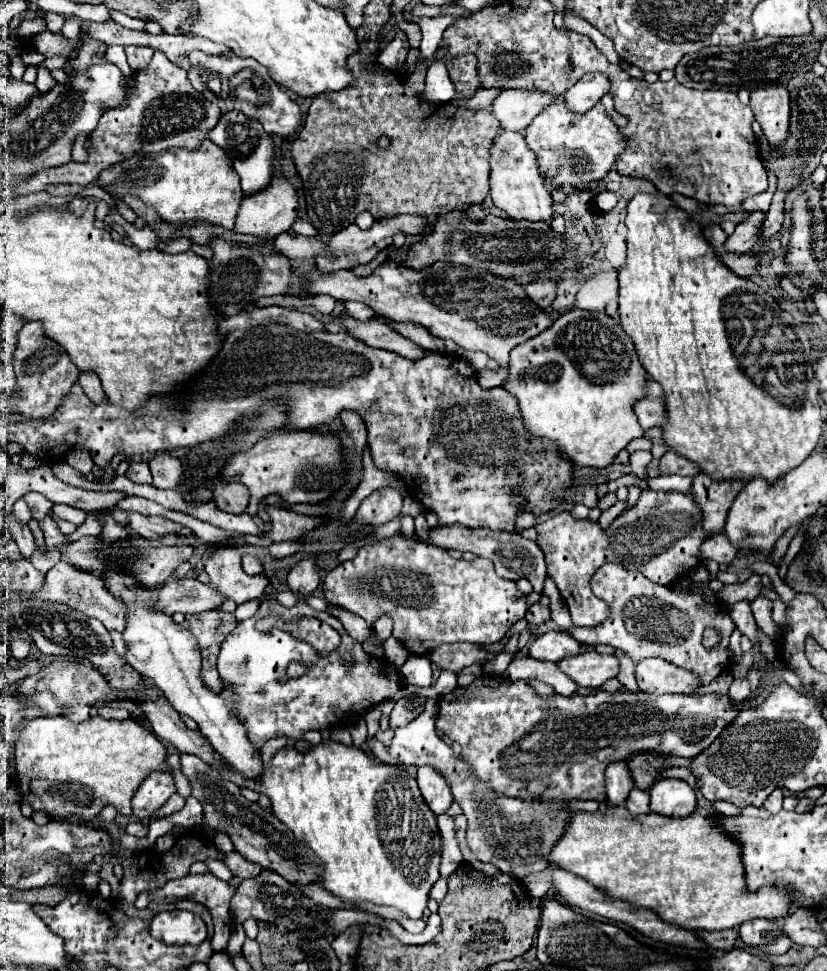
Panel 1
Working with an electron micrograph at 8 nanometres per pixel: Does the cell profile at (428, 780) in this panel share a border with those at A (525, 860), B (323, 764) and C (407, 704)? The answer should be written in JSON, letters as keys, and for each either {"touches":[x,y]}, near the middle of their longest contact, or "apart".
{"A":{"touches":[443,775]},"B":{"touches":[423,798]},"C":"apart"}

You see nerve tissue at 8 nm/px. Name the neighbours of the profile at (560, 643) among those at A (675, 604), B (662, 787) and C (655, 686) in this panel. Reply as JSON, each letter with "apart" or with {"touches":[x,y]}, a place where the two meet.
{"A":{"touches":[573,638]},"B":"apart","C":"apart"}

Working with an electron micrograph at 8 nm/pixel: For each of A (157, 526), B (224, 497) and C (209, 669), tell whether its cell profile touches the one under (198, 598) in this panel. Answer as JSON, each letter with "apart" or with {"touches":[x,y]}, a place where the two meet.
{"A":"apart","B":"apart","C":{"touches":[193,612]}}

